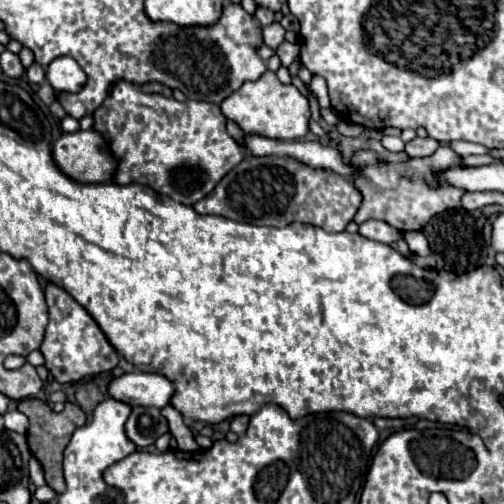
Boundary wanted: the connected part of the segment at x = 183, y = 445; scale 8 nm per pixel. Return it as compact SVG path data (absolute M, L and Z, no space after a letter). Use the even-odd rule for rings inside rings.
M173 406L163 408L161 412L169 420L169 428L171 428L171 434L177 440L179 450L183 450L183 452L195 452L195 450L199 450L199 444L195 442L195 436L189 430L189 426L183 422L183 416Z

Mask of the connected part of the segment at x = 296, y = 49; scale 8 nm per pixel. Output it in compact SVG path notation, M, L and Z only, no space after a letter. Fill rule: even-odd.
M284 41L279 48L277 48L277 56L281 58L281 64L287 68L291 62L293 62L300 53L300 46L298 43L290 43Z

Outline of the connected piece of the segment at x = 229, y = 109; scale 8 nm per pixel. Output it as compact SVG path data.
M267 70L255 82L245 82L237 92L233 92L233 96L225 98L219 108L227 120L237 122L249 136L257 134L273 140L299 140L309 132L311 112L307 98L293 84L281 84L271 70Z

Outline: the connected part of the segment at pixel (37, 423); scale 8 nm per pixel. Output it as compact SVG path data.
M27 398L27 400L21 400L19 406L17 406L19 412L23 412L29 420L31 420L31 426L27 430L27 440L29 440L29 446L31 446L31 454L39 460L39 464L43 466L43 472L45 472L45 482L47 486L51 486L57 494L61 494L65 490L65 478L63 478L63 468L61 468L61 460L63 460L63 450L65 446L69 444L71 440L71 434L85 424L87 416L85 412L77 406L77 404L71 404L67 402L65 404L65 410L61 414L55 414L45 402L37 400L37 398Z

